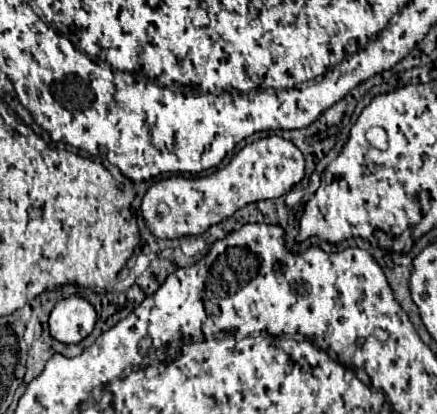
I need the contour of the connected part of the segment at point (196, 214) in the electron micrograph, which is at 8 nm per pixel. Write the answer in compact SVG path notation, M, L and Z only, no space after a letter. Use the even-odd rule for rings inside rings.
M267 136L247 144L231 158L225 168L217 170L215 174L203 178L173 176L155 182L143 196L141 214L147 228L157 238L199 236L213 224L219 224L235 210L251 202L287 194L295 184L303 180L303 168L305 156L293 142L279 136Z

